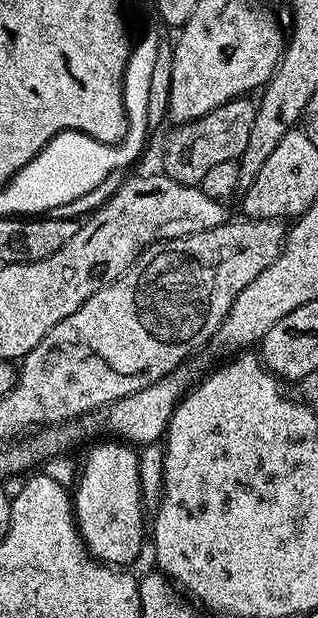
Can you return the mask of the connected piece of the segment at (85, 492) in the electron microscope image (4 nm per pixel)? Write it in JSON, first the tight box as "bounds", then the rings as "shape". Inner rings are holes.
{"bounds":[72,440,144,568],"shape":[[[121,440],[98,442],[86,454],[86,463],[81,463],[77,471],[76,485],[72,490],[72,507],[74,520],[78,524],[78,532],[86,543],[91,557],[99,562],[115,568],[129,567],[129,562],[138,558],[142,550],[142,504],[144,497],[141,486],[139,468],[139,451],[133,445]]]}

